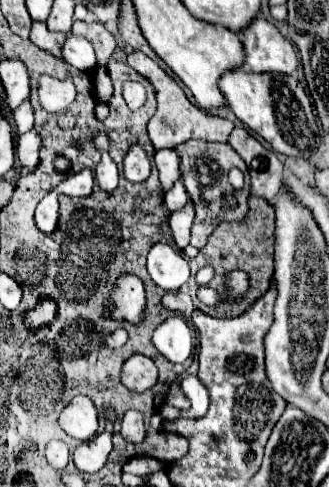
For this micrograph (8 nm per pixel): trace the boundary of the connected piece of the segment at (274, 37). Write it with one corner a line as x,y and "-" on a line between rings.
255,18
255,22
241,32
241,36
247,54
245,68
249,72
273,72
289,76
297,70
297,54
293,44
271,22

